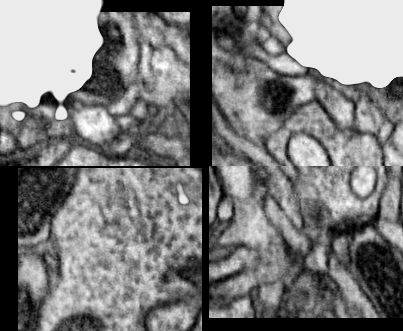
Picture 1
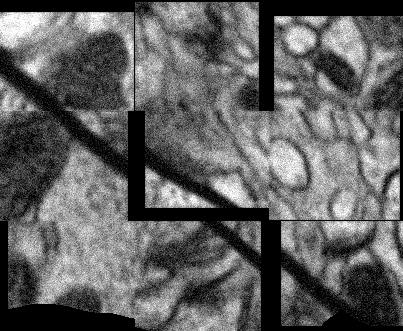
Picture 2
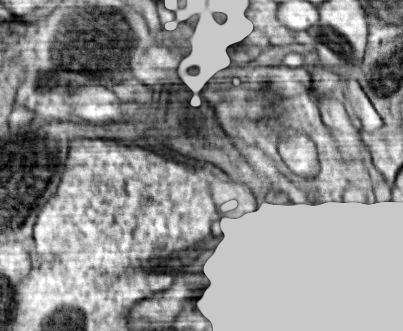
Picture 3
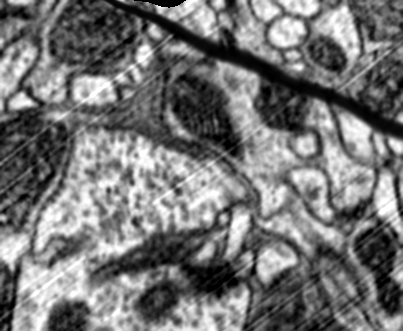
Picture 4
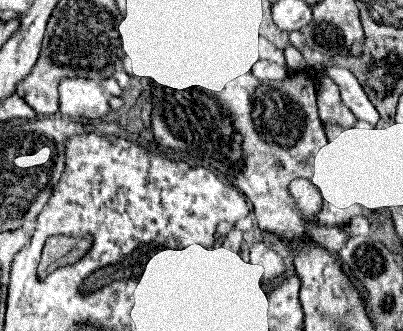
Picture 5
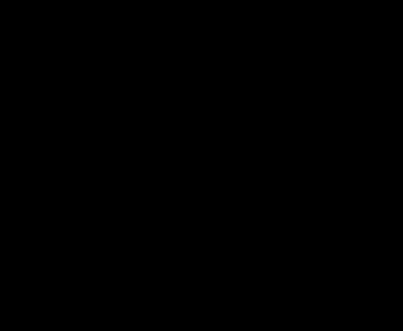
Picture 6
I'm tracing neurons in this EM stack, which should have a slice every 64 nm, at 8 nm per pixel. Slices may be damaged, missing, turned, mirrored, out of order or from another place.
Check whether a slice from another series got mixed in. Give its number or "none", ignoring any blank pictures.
none

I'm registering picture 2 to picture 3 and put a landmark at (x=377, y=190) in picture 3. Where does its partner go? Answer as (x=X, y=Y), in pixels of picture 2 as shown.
(x=365, y=200)

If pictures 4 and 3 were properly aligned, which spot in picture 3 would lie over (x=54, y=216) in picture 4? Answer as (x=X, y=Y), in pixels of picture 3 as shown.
(x=52, y=221)

